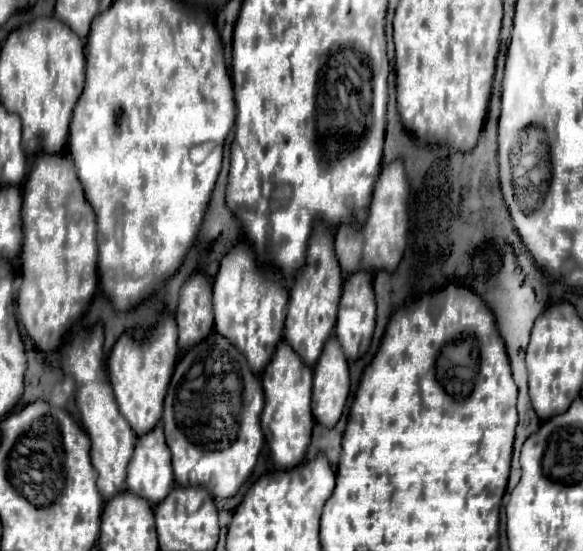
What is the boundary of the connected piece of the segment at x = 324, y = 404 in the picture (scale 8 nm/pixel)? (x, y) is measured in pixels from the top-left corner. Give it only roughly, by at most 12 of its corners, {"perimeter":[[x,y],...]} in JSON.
{"perimeter":[[332,336],[314,366],[312,414],[334,426],[350,390],[348,362]]}

